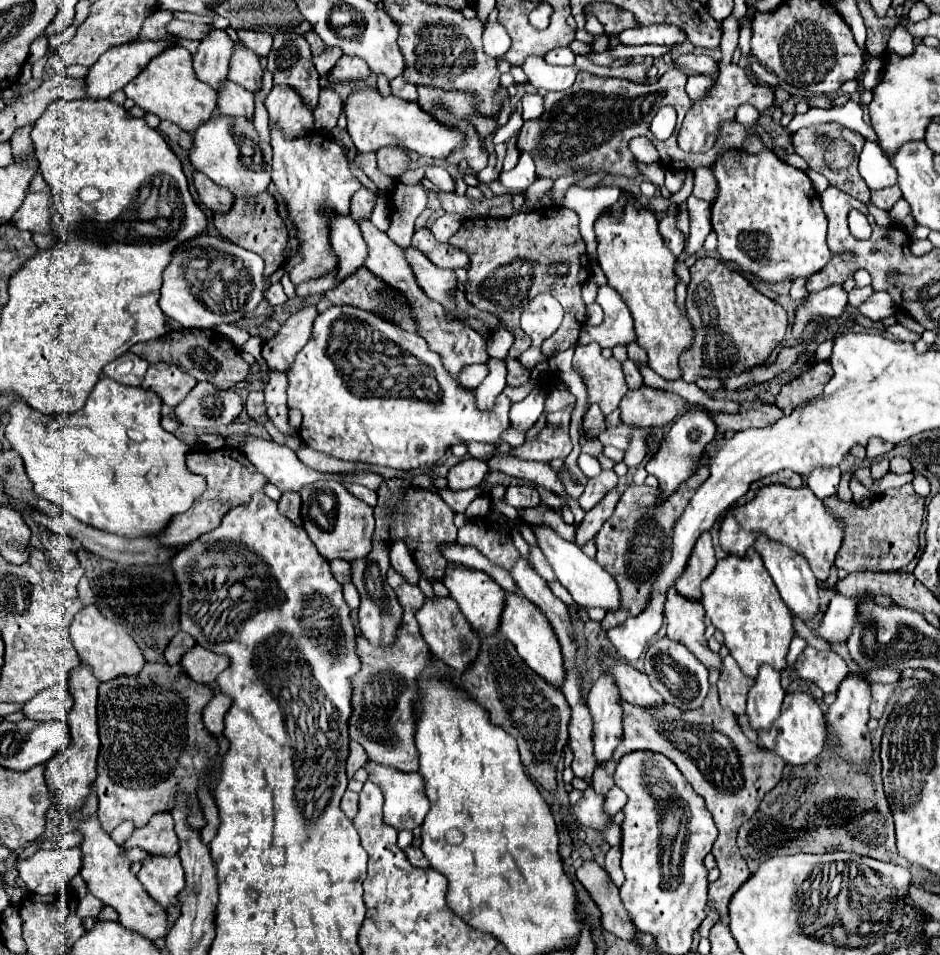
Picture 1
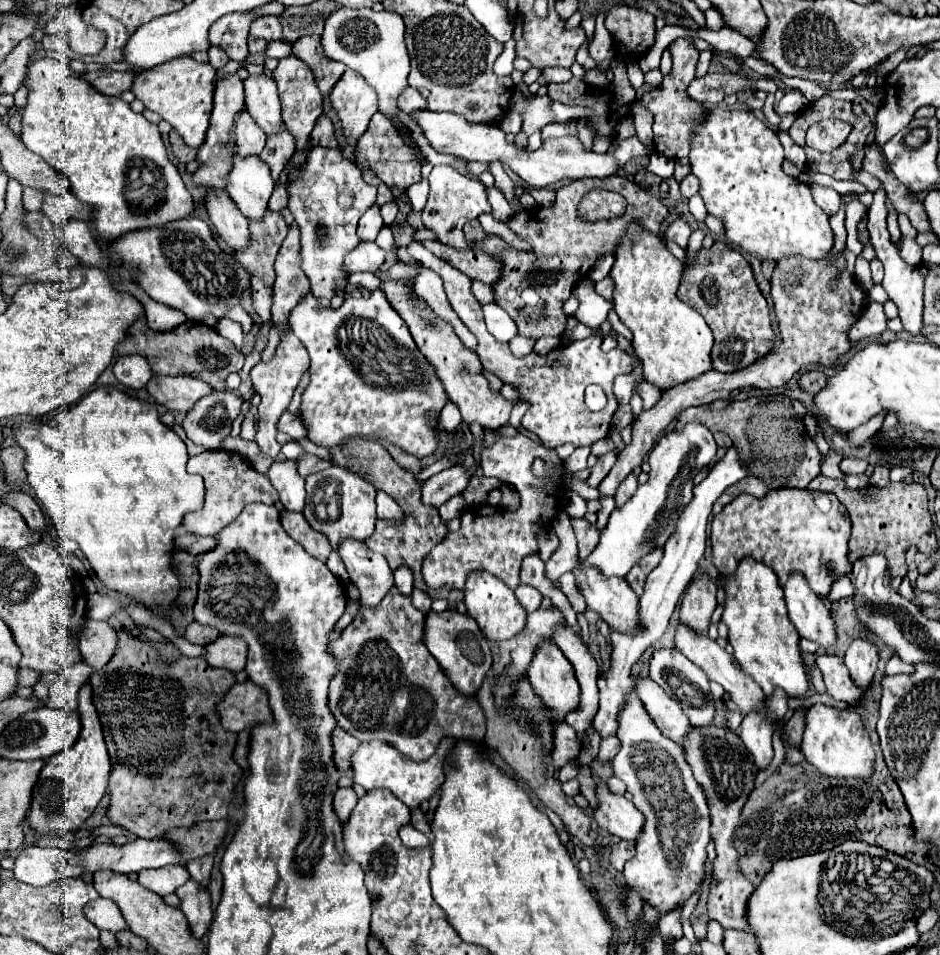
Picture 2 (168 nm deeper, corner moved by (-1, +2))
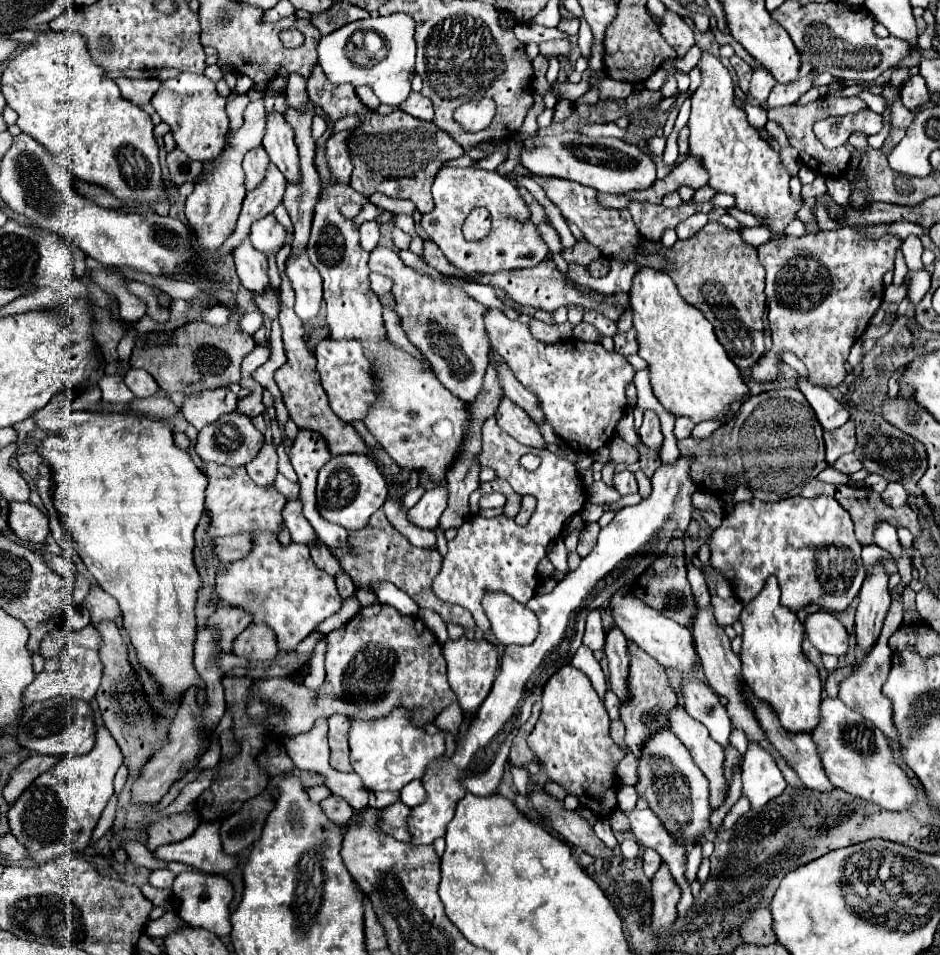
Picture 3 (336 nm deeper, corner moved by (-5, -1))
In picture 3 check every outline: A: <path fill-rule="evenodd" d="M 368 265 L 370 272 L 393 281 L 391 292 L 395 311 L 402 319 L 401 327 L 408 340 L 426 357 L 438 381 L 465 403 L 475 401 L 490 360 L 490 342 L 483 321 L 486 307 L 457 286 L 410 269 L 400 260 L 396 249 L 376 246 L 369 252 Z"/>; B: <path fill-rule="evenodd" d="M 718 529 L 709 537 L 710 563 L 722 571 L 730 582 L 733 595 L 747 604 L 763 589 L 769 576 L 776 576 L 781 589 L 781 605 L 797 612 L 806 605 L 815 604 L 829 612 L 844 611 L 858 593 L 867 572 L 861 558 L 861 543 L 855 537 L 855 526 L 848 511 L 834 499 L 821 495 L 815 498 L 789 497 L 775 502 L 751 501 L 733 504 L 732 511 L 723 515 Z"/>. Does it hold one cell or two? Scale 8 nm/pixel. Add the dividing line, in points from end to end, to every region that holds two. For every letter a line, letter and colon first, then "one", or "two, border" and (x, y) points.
A: one
B: one

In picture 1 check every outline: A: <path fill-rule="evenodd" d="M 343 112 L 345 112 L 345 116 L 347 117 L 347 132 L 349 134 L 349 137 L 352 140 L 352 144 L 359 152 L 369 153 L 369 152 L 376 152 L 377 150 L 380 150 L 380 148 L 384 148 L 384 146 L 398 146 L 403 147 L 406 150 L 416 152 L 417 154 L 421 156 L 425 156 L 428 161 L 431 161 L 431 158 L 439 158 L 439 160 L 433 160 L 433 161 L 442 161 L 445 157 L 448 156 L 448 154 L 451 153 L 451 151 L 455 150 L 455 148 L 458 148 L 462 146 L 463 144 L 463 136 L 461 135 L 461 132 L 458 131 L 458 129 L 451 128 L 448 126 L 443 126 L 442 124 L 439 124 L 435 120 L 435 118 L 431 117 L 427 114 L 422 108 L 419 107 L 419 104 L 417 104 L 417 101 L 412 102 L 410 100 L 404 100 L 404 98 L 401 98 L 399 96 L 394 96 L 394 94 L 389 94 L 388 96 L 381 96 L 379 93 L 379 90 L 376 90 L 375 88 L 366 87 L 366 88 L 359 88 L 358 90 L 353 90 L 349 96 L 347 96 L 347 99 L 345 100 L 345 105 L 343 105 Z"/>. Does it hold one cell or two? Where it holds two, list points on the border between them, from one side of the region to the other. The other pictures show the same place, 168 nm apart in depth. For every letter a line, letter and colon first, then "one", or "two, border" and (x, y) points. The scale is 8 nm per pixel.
A: one

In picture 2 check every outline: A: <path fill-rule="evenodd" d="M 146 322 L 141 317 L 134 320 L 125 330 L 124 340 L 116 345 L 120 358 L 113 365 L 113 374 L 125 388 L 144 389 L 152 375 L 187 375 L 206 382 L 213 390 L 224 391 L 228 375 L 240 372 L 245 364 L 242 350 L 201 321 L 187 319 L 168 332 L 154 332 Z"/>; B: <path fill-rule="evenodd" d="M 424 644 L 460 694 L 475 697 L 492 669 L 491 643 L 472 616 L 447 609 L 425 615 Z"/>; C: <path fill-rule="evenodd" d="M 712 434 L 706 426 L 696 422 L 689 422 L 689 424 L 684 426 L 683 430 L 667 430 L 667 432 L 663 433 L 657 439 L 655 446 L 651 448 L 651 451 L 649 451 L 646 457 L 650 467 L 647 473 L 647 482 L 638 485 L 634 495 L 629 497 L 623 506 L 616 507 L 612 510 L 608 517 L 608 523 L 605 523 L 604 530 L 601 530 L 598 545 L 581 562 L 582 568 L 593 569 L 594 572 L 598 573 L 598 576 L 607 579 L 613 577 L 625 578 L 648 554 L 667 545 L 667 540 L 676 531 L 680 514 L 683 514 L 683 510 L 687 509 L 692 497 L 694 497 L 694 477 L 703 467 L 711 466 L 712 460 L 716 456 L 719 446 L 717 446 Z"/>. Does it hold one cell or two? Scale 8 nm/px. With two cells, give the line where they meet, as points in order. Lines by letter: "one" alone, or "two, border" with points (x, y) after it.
A: two, border (120, 357), (134, 353), (141, 355), (153, 374)
B: one
C: one

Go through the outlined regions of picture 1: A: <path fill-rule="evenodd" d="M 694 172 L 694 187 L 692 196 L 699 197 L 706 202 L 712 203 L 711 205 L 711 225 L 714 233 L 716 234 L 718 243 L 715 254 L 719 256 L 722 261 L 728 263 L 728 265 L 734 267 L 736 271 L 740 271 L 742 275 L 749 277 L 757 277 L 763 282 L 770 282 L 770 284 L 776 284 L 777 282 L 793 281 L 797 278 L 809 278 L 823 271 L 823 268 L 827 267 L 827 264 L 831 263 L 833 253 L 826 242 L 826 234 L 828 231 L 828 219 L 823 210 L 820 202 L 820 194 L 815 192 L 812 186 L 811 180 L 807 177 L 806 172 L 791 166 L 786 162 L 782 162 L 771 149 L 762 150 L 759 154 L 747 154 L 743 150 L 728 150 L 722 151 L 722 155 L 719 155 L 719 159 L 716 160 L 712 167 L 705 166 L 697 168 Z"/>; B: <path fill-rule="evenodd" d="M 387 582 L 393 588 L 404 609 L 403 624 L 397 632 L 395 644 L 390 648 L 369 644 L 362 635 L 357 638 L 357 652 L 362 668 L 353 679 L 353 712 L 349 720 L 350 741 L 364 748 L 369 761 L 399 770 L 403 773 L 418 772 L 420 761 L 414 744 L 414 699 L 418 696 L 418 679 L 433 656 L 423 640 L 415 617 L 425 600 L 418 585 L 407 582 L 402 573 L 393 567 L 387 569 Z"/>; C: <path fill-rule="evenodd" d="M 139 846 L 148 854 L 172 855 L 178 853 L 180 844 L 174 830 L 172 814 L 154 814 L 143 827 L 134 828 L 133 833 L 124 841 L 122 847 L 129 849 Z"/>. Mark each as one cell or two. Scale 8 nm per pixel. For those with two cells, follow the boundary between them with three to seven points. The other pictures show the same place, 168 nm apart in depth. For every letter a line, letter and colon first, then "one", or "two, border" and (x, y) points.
A: two, border (712, 167), (718, 187), (717, 194), (712, 203)
B: one
C: one

